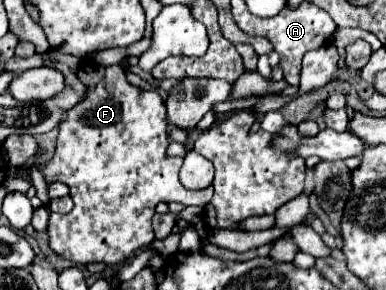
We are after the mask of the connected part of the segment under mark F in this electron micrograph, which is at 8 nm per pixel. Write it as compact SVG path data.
M117 66L105 68L105 78L89 90L87 102L75 106L67 114L67 122L61 122L55 156L45 164L43 178L47 184L63 182L69 186L69 196L75 206L65 216L51 212L49 216L49 246L57 256L71 260L77 266L87 262L105 262L109 266L119 266L129 254L149 246L153 242L151 218L159 202L179 202L185 206L205 206L210 202L214 190L212 185L197 192L181 186L177 172L183 158L167 156L169 134L165 104L157 92L145 92L131 86Z

